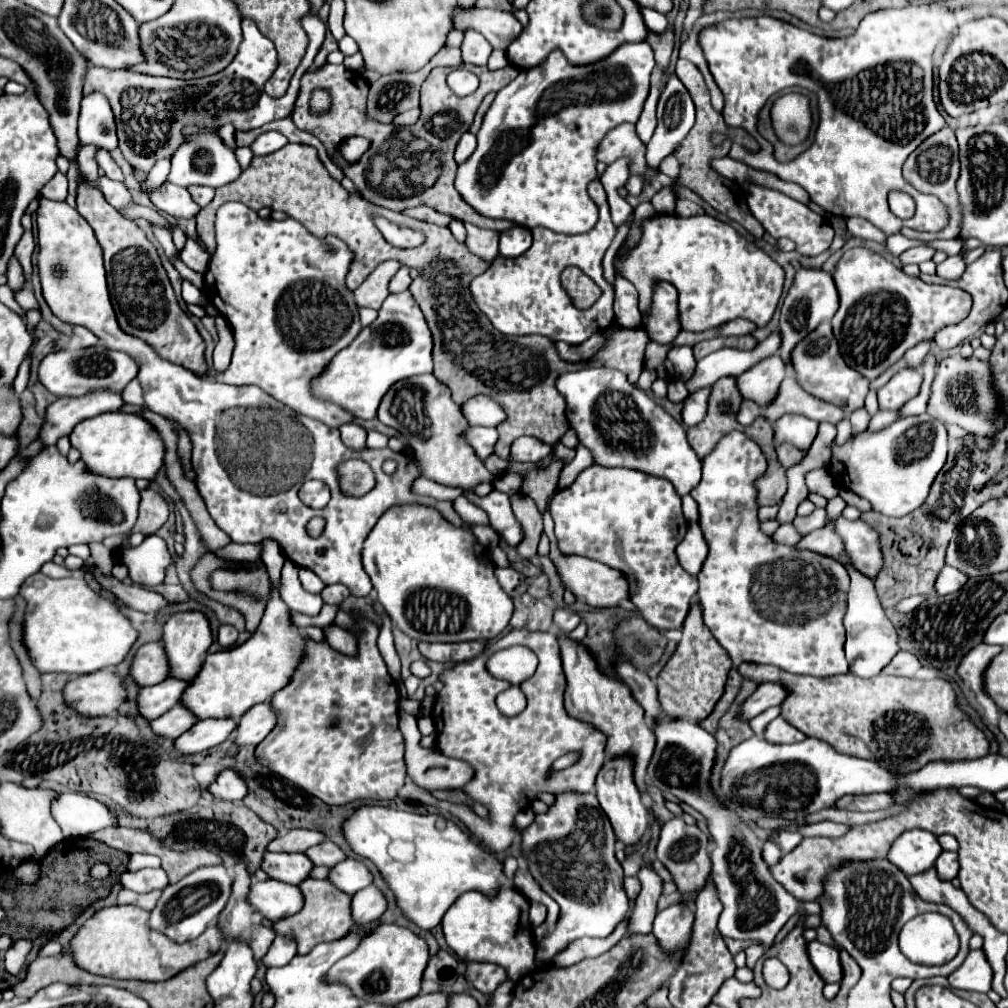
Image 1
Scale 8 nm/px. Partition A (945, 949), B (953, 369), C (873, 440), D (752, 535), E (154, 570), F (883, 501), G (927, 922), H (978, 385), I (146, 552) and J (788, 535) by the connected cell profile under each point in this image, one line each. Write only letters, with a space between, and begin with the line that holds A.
A G
B H
C F
D
E I
J

